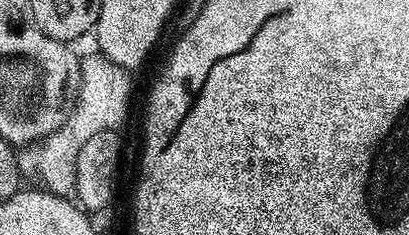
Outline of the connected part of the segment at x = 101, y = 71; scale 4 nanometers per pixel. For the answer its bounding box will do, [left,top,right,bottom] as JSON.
[18,54,132,201]

